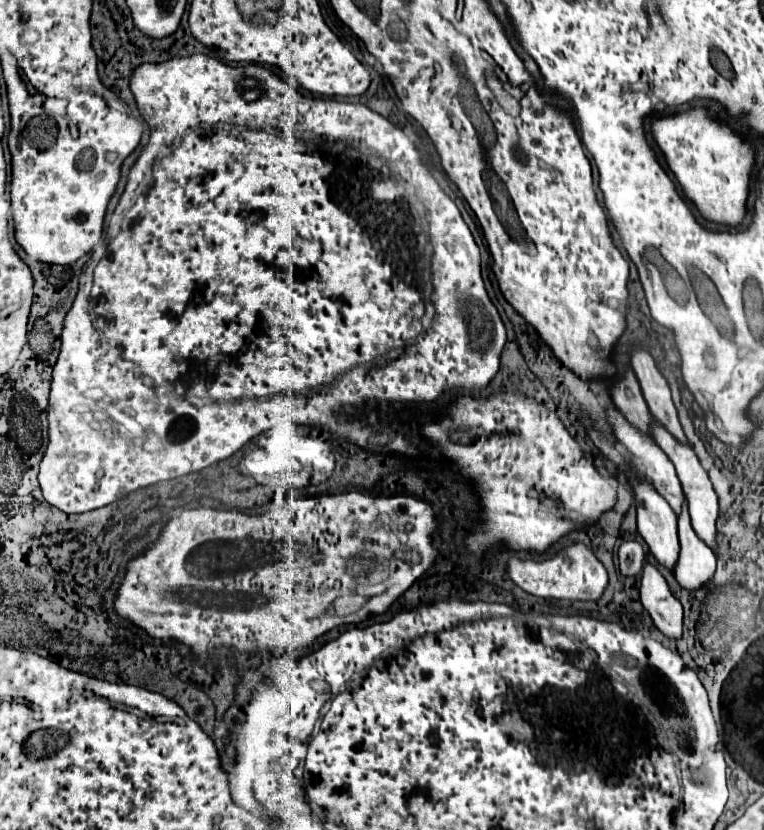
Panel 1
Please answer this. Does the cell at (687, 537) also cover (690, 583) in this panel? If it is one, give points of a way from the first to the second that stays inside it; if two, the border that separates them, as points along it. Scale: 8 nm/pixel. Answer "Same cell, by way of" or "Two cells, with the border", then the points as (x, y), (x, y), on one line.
Same cell, by way of (687, 560)

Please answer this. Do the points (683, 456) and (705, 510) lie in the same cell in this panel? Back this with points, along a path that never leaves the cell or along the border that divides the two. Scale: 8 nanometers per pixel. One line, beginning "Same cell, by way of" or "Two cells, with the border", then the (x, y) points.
Same cell, by way of (702, 482)

